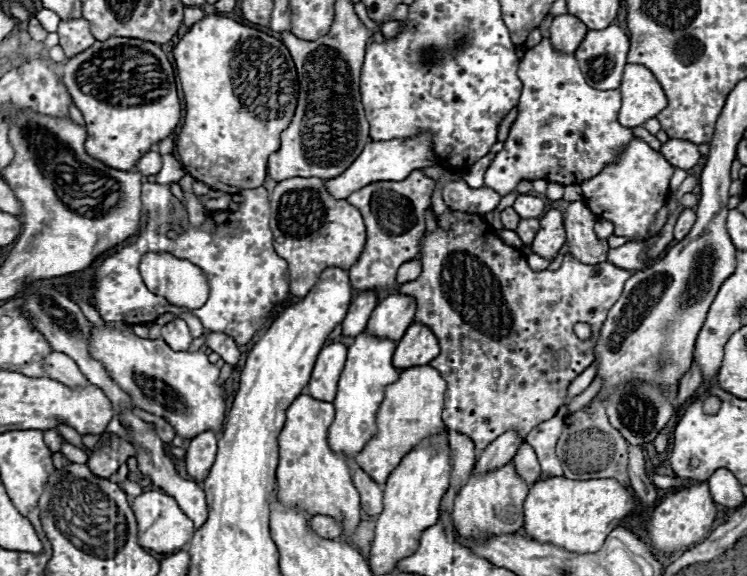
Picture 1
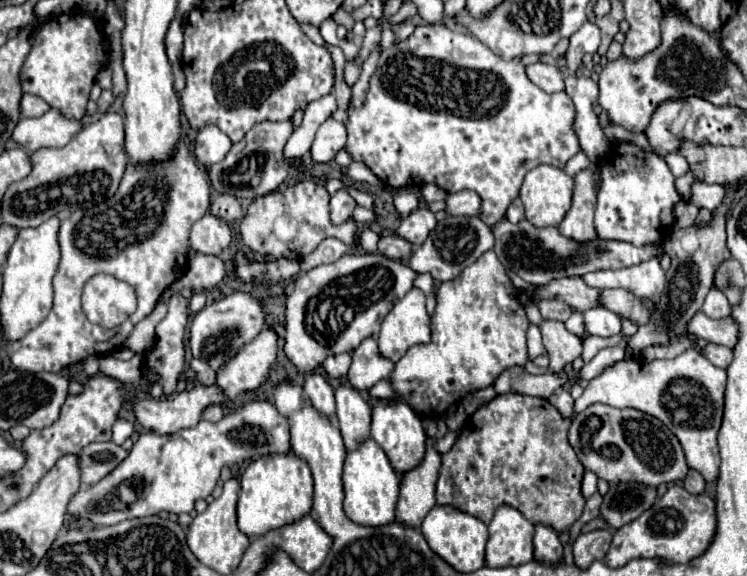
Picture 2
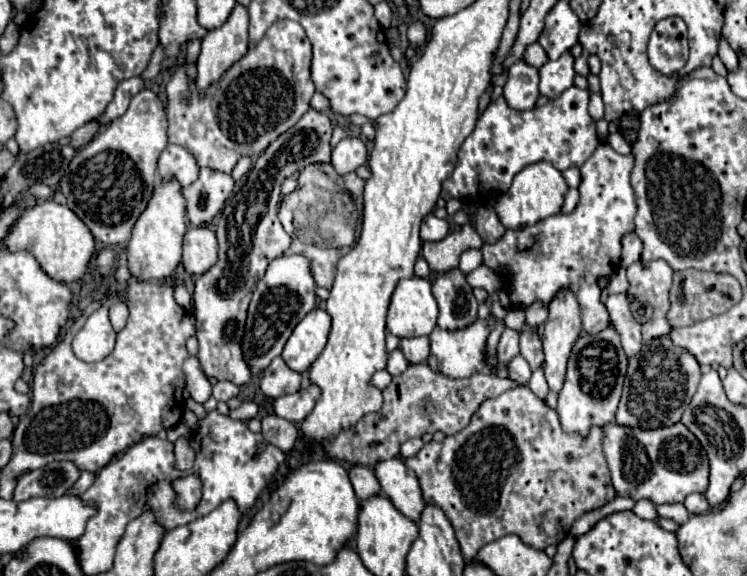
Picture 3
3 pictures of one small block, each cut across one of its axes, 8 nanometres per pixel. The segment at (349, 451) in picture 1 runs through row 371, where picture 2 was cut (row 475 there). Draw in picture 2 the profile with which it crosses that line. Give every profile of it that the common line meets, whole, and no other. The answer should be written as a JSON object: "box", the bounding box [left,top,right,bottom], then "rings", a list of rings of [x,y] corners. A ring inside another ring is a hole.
{"box":[344,440,400,526],"rings":[[[366,440],[358,450],[348,452],[344,462],[344,512],[346,516],[362,526],[386,526],[396,518],[396,500],[400,492],[400,474],[396,474],[384,454],[384,450],[374,442]]]}

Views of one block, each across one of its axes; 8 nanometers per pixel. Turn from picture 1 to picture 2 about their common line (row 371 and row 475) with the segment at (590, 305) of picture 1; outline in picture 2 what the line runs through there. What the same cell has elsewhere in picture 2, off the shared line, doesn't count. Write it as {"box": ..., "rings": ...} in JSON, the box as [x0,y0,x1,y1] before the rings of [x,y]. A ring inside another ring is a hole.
{"box":[436,392,586,534],"rings":[[[512,392],[496,396],[466,420],[452,450],[442,454],[442,466],[436,480],[436,504],[456,506],[466,514],[476,516],[484,524],[490,524],[496,508],[512,506],[518,508],[534,526],[544,524],[558,534],[568,532],[570,526],[580,518],[580,512],[586,504],[580,488],[584,466],[580,464],[574,448],[568,444],[570,424],[572,418],[562,418],[562,414],[544,398]]]}

